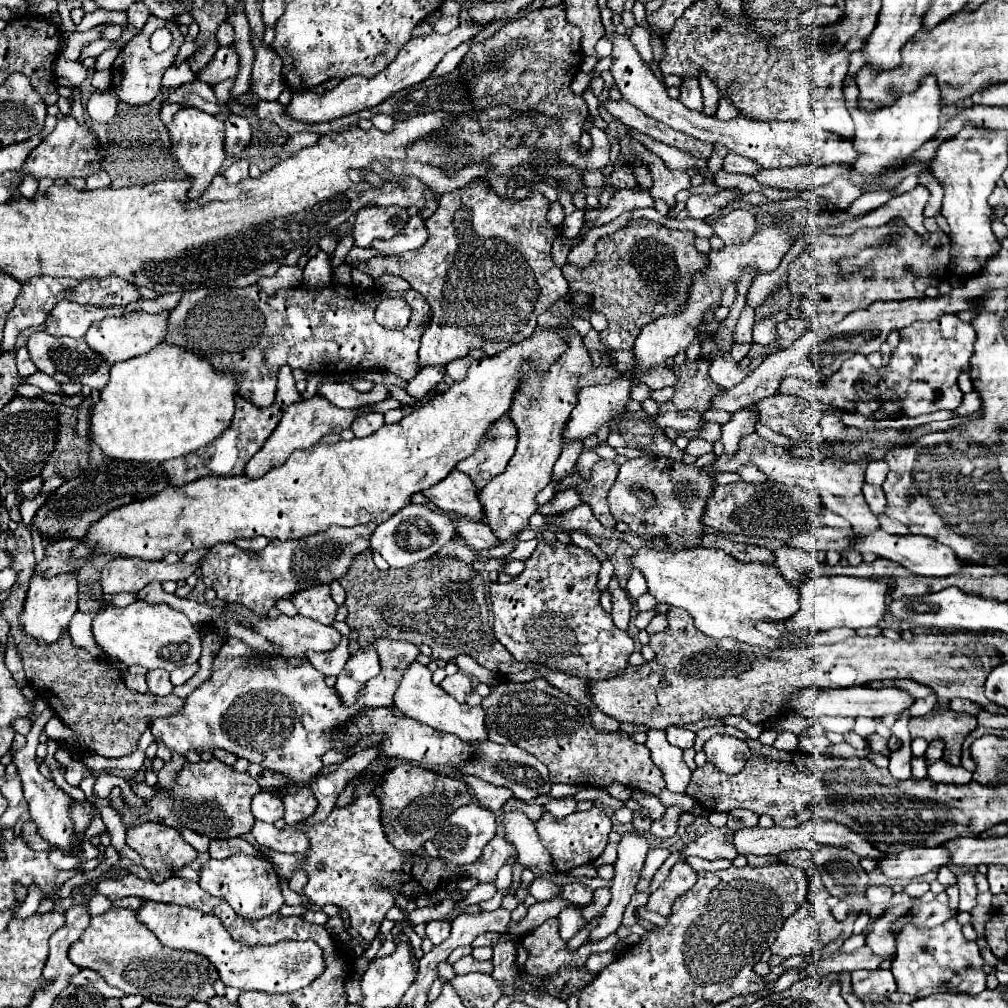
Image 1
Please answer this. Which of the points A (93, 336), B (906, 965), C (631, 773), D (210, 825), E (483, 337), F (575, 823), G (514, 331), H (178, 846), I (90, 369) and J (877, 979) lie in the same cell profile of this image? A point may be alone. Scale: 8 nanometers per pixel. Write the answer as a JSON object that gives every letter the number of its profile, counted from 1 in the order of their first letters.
{"A":1,"B":2,"C":3,"D":4,"E":5,"F":6,"G":5,"H":7,"I":8,"J":9}

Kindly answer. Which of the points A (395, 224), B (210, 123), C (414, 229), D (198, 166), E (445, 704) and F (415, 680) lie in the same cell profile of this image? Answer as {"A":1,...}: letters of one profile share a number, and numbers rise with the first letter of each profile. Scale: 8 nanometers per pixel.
{"A":1,"B":2,"C":3,"D":2,"E":4,"F":4}

